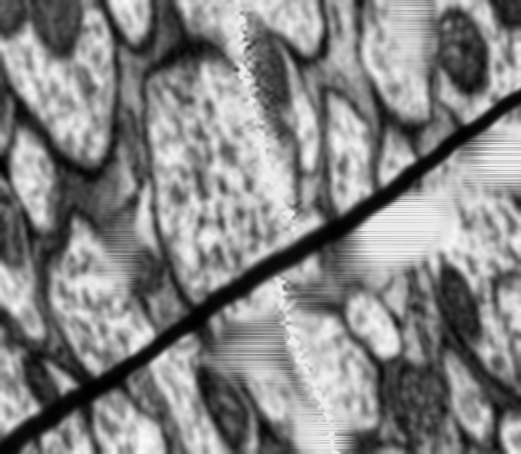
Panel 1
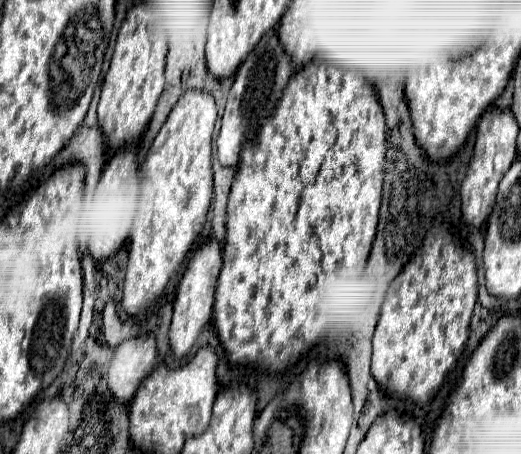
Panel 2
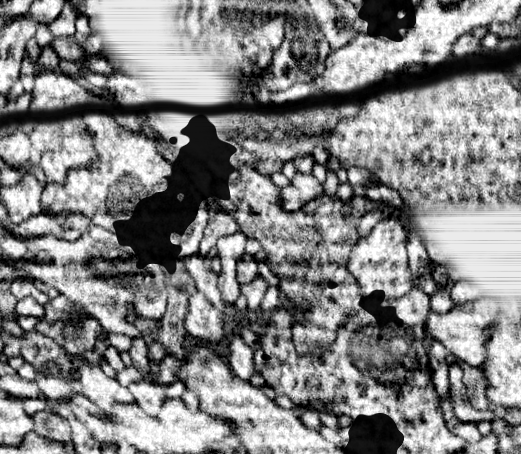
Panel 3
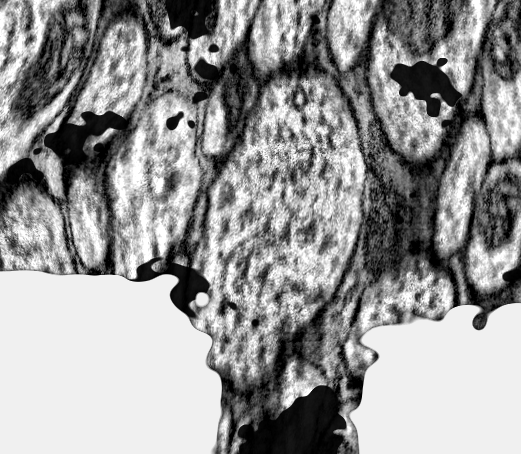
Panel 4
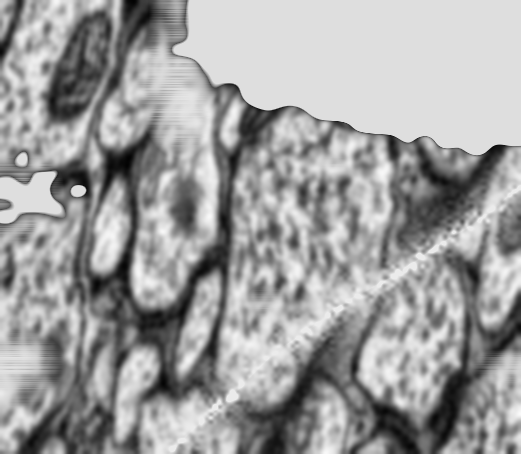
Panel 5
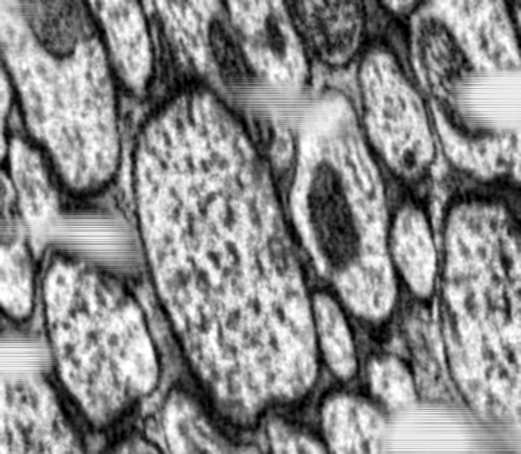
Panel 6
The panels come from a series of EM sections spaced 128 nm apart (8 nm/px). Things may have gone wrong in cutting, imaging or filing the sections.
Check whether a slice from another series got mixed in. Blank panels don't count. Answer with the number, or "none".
3

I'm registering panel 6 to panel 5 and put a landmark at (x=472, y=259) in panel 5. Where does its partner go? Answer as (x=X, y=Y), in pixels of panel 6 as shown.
(x=39, y=253)

